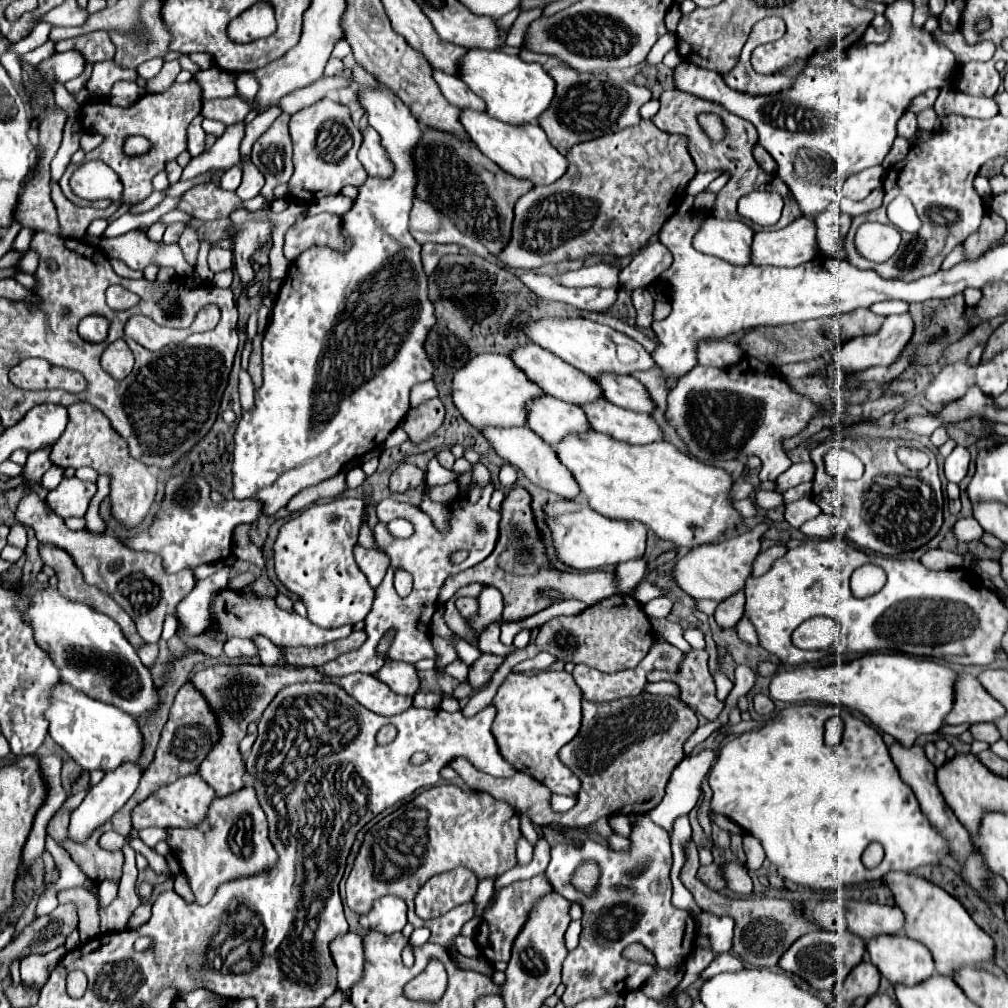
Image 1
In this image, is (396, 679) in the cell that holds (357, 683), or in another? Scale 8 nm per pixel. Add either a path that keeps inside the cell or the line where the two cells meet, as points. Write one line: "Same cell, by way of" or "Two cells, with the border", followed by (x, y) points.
Two cells, with the border (376, 675), (377, 679), (386, 683), (386, 686), (389, 686), (391, 691), (399, 695), (413, 696)

